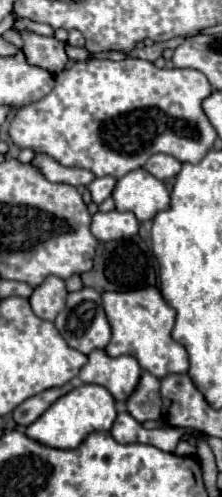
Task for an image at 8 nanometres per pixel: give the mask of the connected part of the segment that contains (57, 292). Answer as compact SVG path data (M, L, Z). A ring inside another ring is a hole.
M49 276L41 286L37 286L29 298L33 312L43 320L55 320L55 316L65 308L65 282L57 276Z

